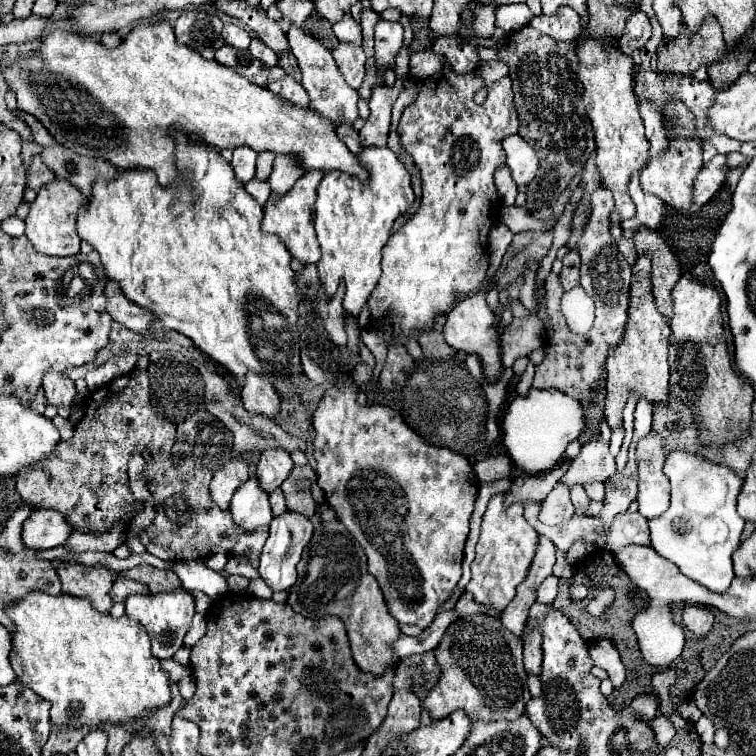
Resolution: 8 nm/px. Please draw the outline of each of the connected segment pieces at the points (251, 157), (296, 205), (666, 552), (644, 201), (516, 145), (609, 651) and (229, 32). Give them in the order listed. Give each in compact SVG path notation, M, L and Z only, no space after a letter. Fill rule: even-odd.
M248 146L234 148L232 166L234 166L234 172L236 172L240 182L248 182L250 178L254 178L254 174L256 174L256 156L258 154Z
M306 172L296 184L280 196L276 202L268 200L264 206L264 220L262 230L268 234L276 234L288 248L288 252L298 258L302 264L316 264L320 260L320 244L314 232L314 202L316 202L316 188L322 180L322 172Z
M672 450L664 464L666 476L672 484L672 498L670 508L648 522L650 526L650 540L652 548L666 560L674 562L678 570L688 576L690 580L706 586L706 588L728 588L734 580L734 568L732 568L732 552L740 544L740 536L744 530L744 520L736 512L736 500L742 490L742 478L728 468L726 464L716 464L704 458L702 454L688 454L684 450Z
M638 172L632 174L630 184L628 184L628 192L630 192L632 202L636 204L636 216L630 218L630 220L624 220L620 224L624 238L632 238L634 232L638 232L638 228L658 228L658 224L660 224L660 220L666 212L664 202L658 200L656 196L652 196L652 194L646 194L640 188Z
M518 134L502 140L502 148L506 152L506 164L512 170L512 178L518 186L528 186L538 170L538 156L534 148L522 140Z
M600 640L596 644L590 646L590 656L594 660L594 666L600 666L608 672L608 678L612 680L612 684L618 688L624 678L626 678L626 670L624 670L624 664L620 660L620 654L618 650L614 648L612 642L608 640Z
M224 24L222 38L226 40L226 44L240 50L246 50L250 44L250 34L242 26L236 26L236 24Z

